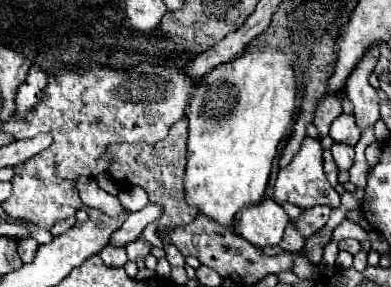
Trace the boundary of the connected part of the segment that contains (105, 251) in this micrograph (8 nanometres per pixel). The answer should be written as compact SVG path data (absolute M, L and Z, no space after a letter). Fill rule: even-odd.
M104 246L100 250L100 258L104 260L106 266L124 266L126 264L126 250L124 248L114 248L114 246Z

